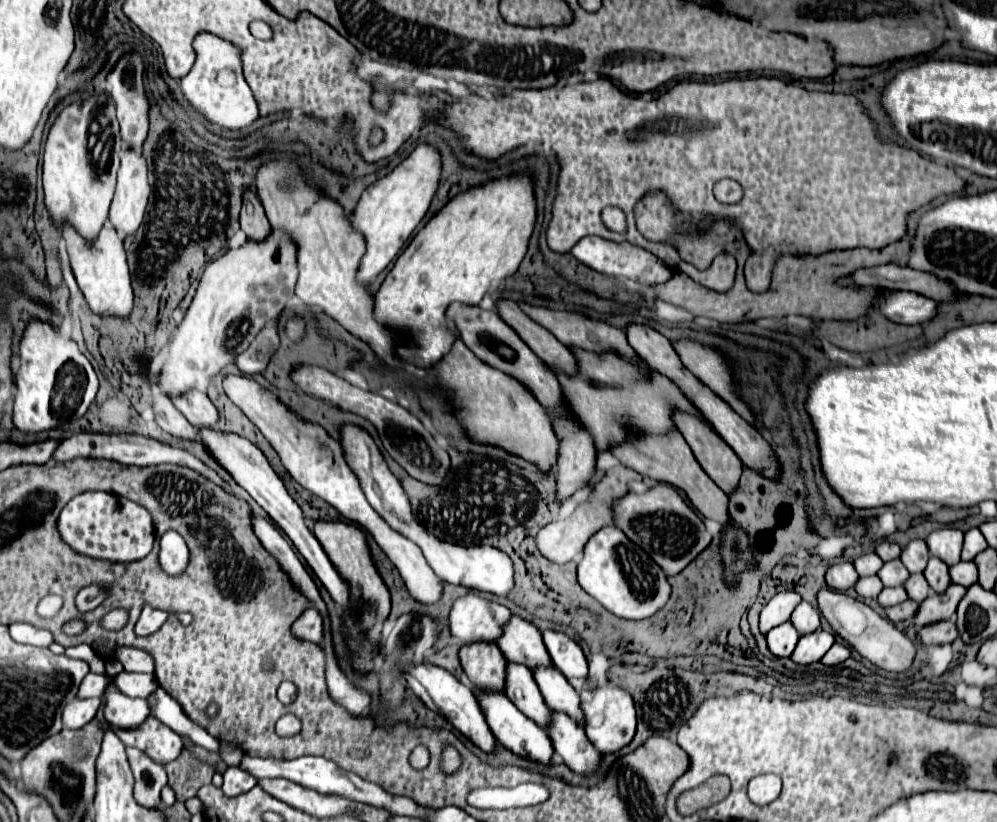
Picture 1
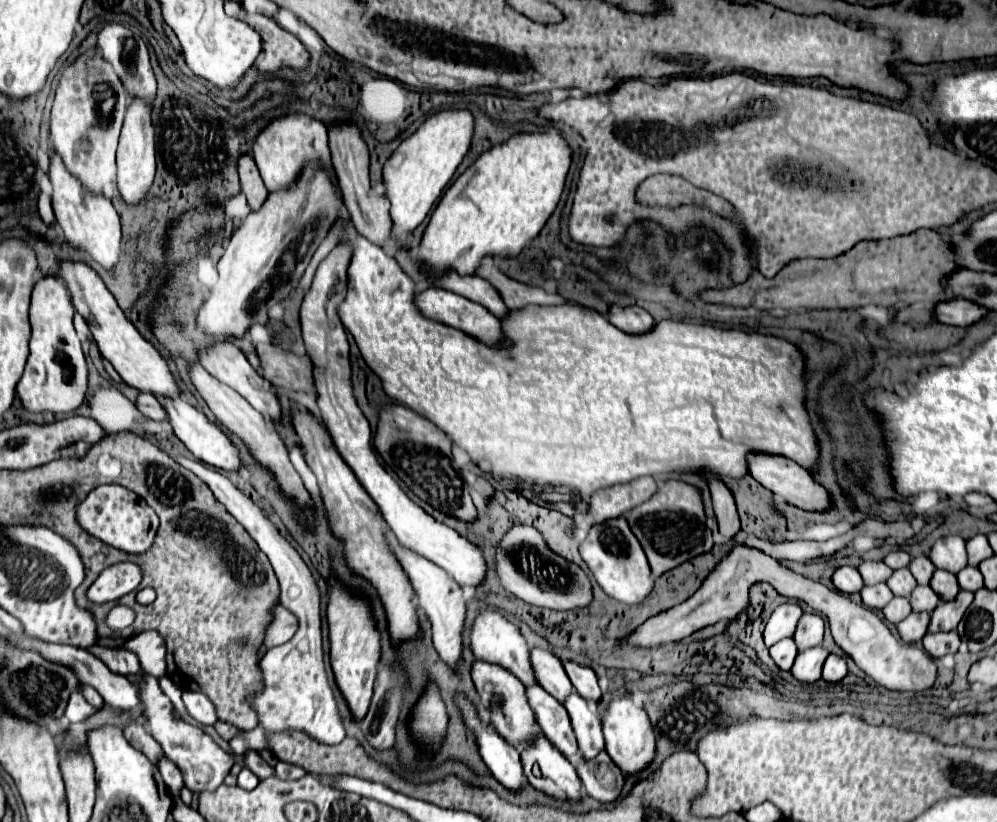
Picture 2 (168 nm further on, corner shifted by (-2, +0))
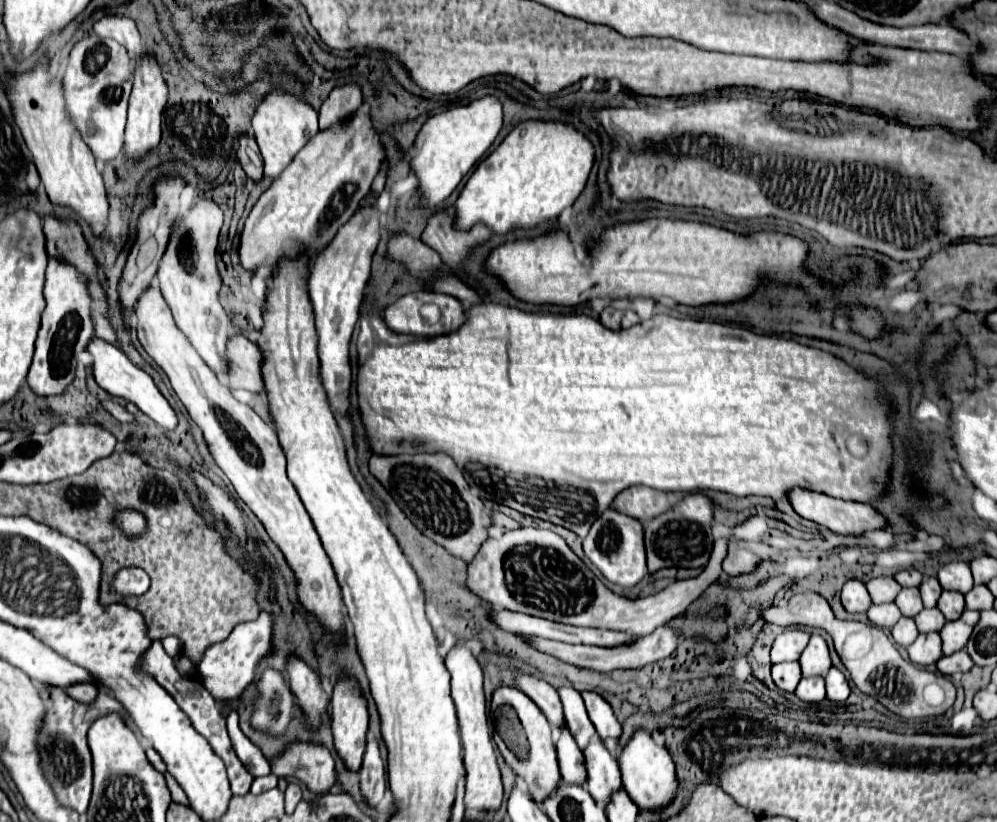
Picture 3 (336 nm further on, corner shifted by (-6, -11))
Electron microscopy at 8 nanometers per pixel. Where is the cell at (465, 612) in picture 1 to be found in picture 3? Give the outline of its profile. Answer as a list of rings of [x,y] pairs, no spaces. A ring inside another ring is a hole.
[[[518,673],[516,677],[520,689],[540,707],[540,711],[546,715],[546,719],[550,721],[550,725],[554,729],[564,729],[566,719],[564,719],[564,711],[562,711],[562,703],[560,703],[560,695],[558,691],[548,685],[544,679],[538,679],[534,675],[524,675]]]

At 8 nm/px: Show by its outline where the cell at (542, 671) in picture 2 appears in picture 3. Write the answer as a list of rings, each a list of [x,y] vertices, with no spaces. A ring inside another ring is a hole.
[[[558,689],[562,705],[564,705],[564,717],[568,723],[568,729],[576,741],[576,745],[580,749],[586,749],[586,745],[592,741],[592,737],[596,735],[596,729],[592,725],[592,721],[588,719],[582,695],[574,689]]]

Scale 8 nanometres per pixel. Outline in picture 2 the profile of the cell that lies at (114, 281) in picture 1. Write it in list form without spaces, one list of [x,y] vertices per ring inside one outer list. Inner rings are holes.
[[[52,156],[48,176],[54,188],[52,192],[54,214],[58,216],[58,224],[62,228],[66,242],[78,248],[80,252],[86,252],[94,262],[98,262],[106,272],[112,274],[120,260],[120,244],[122,244],[120,216],[116,214],[114,206],[102,196],[88,196],[88,192],[80,188],[80,182],[68,174],[60,156]]]

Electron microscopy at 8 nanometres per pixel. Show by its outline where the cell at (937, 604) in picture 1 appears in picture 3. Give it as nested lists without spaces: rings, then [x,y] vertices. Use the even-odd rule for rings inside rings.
[[[968,609],[962,613],[960,619],[948,621],[944,625],[944,629],[940,631],[944,655],[952,655],[952,653],[964,649],[964,645],[968,643],[968,639],[970,639],[978,621],[980,621],[980,613],[978,611],[968,611]]]

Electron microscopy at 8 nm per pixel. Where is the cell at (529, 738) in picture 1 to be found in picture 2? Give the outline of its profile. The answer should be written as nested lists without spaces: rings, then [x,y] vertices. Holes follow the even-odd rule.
[[[534,728],[536,734],[532,740],[528,740],[522,750],[520,750],[520,758],[522,758],[522,766],[524,766],[524,776],[526,780],[536,788],[542,790],[558,800],[572,800],[576,802],[580,798],[580,778],[576,776],[574,766],[570,764],[570,760],[538,730]]]

